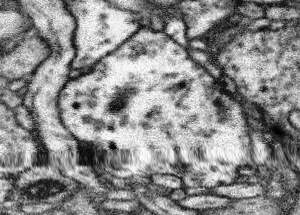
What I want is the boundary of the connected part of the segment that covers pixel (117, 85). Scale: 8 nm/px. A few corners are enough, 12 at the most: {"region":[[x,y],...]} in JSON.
{"region":[[163,30],[72,78],[115,189],[243,180],[248,111]]}

